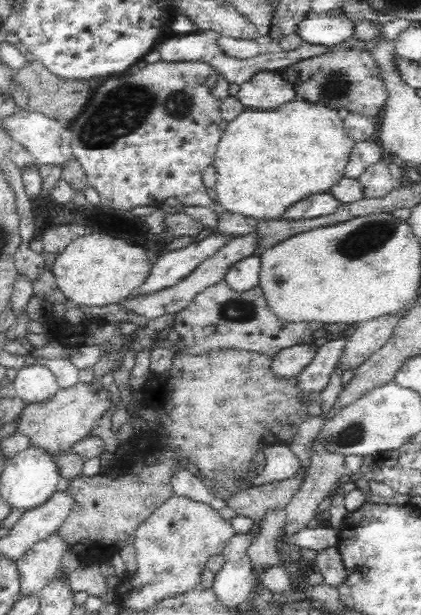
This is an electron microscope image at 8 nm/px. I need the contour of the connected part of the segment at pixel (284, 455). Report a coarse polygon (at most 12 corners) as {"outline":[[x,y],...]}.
{"outline":[[288,445],[264,447],[266,467],[254,487],[302,475],[300,459]]}

